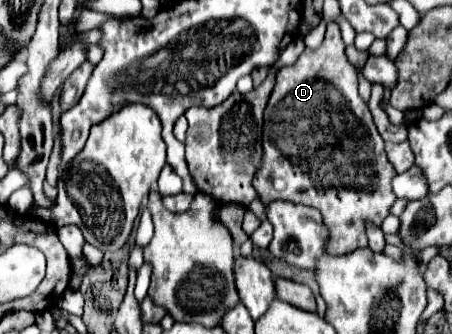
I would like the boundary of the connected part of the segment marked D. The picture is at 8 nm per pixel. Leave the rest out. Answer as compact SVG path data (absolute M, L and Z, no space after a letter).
M330 21L324 43L318 49L306 49L294 65L282 67L276 73L276 85L264 111L264 163L262 169L256 171L254 189L260 193L264 205L276 199L284 199L316 207L322 213L326 227L330 229L330 241L326 247L328 253L344 255L368 245L366 223L380 227L388 217L390 207L396 201L394 191L390 189L394 175L396 171L386 157L384 141L372 121L370 109L358 95L356 69L344 53L340 27L336 21Z

